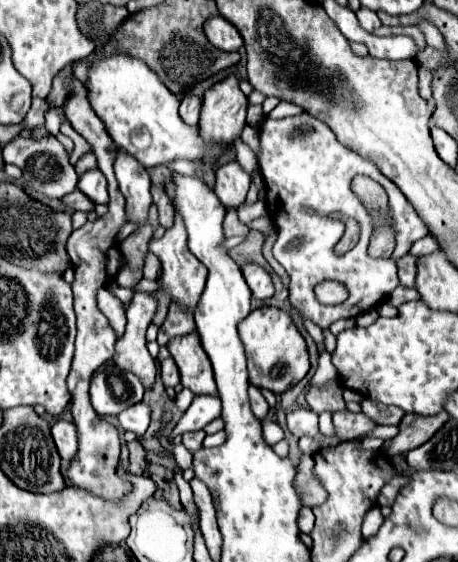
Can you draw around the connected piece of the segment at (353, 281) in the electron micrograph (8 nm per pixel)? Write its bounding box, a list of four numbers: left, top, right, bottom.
[259,112,429,330]

